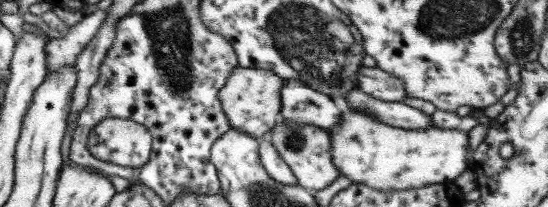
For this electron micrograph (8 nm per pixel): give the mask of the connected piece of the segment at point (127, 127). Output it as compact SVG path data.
M112 117L92 128L88 134L88 148L100 161L137 170L150 159L152 140L146 126Z

